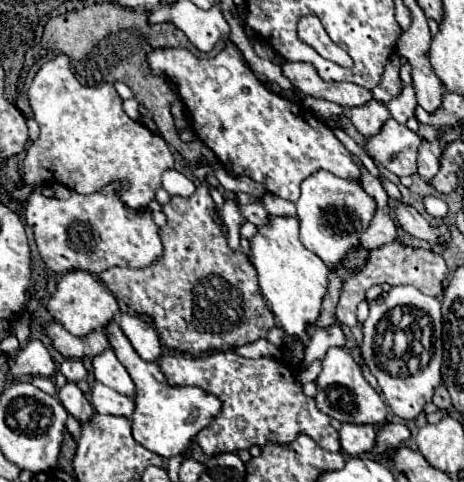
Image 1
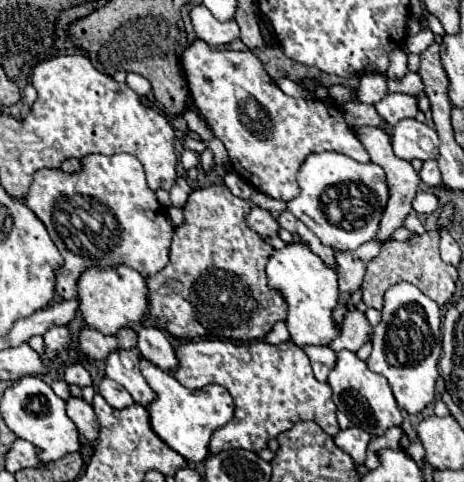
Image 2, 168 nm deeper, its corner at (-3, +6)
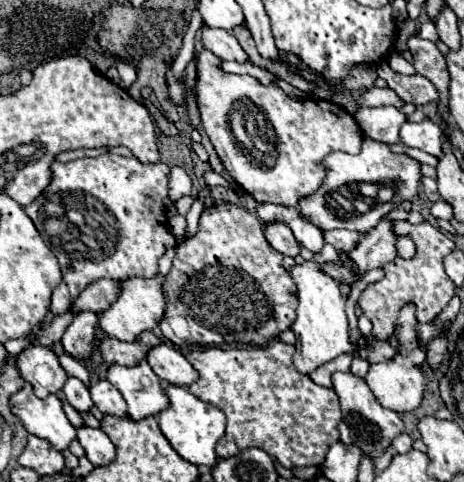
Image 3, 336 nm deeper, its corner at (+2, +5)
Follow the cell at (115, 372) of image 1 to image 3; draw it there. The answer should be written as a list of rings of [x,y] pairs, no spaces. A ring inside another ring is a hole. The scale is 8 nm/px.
[[[146,360],[132,368],[112,364],[108,370],[108,382],[120,390],[132,420],[144,420],[170,406],[160,378],[152,372]]]

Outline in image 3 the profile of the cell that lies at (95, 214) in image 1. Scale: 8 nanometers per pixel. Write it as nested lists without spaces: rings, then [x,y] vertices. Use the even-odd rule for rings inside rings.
[[[102,154],[96,158],[78,158],[72,162],[54,162],[52,164],[52,182],[46,192],[42,192],[34,202],[24,206],[24,212],[32,218],[36,230],[40,232],[46,246],[54,252],[62,268],[62,282],[52,294],[52,314],[64,314],[78,294],[100,278],[152,278],[158,270],[160,256],[168,250],[168,234],[170,246],[176,244],[176,238],[168,230],[168,222],[164,216],[164,198],[168,196],[168,166],[162,162],[144,164],[138,158],[122,158],[116,154]],[[80,208],[90,208],[90,226],[84,222],[84,214]]]

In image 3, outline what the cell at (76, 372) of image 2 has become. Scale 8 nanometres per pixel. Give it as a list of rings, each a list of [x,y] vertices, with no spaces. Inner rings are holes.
[[[74,376],[68,378],[62,394],[64,394],[64,400],[78,412],[90,412],[90,408],[94,406],[88,388],[82,384],[82,380],[78,380]]]

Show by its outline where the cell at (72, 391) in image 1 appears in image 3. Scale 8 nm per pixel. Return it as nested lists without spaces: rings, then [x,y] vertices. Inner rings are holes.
[[[78,428],[78,442],[82,444],[86,458],[94,464],[94,466],[106,466],[116,458],[116,450],[112,440],[96,428]]]

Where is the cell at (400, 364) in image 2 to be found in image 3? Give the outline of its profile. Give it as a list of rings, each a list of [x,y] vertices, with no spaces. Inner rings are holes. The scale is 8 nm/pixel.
[[[404,306],[404,310],[400,310],[400,318],[396,322],[396,334],[400,340],[398,346],[398,356],[392,362],[384,362],[384,364],[370,364],[370,370],[366,374],[366,384],[372,390],[372,394],[376,396],[376,400],[384,406],[390,408],[398,414],[402,412],[410,412],[414,408],[420,406],[422,396],[424,396],[424,384],[426,384],[426,376],[424,372],[418,368],[426,354],[424,354],[424,346],[416,340],[416,332],[414,332],[414,324],[416,324],[416,316],[412,306]]]

